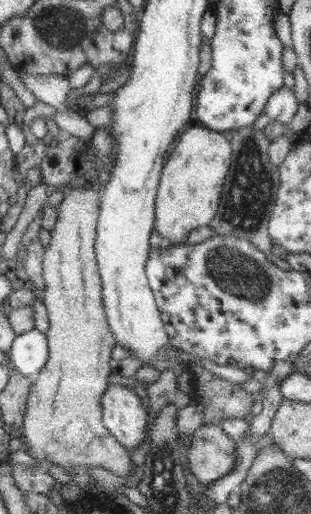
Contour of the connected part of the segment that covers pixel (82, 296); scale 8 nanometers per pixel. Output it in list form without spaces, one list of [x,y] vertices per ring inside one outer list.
[[[74,188],[74,190],[66,190],[66,196],[60,204],[57,212],[57,220],[54,230],[51,232],[51,242],[48,244],[48,248],[45,249],[45,254],[43,257],[43,279],[45,280],[44,288],[44,307],[46,308],[49,317],[49,329],[45,332],[47,336],[47,343],[49,346],[49,357],[44,365],[44,368],[36,375],[32,380],[30,387],[29,397],[26,403],[26,412],[23,422],[23,437],[28,445],[28,454],[34,457],[41,464],[37,468],[46,469],[49,464],[57,464],[62,466],[64,470],[68,472],[71,468],[75,466],[80,466],[82,469],[88,468],[88,466],[99,465],[102,468],[111,470],[114,474],[119,477],[124,477],[128,482],[131,480],[131,472],[133,471],[134,463],[131,461],[131,452],[124,449],[110,431],[104,426],[103,423],[103,406],[101,403],[102,395],[107,389],[108,376],[111,374],[110,370],[110,355],[112,354],[112,349],[115,347],[116,342],[113,337],[112,331],[109,329],[108,322],[106,322],[106,314],[104,314],[104,306],[102,306],[102,283],[98,272],[98,265],[95,256],[95,241],[96,241],[96,228],[99,218],[100,209],[100,194],[94,190],[94,188]]]

